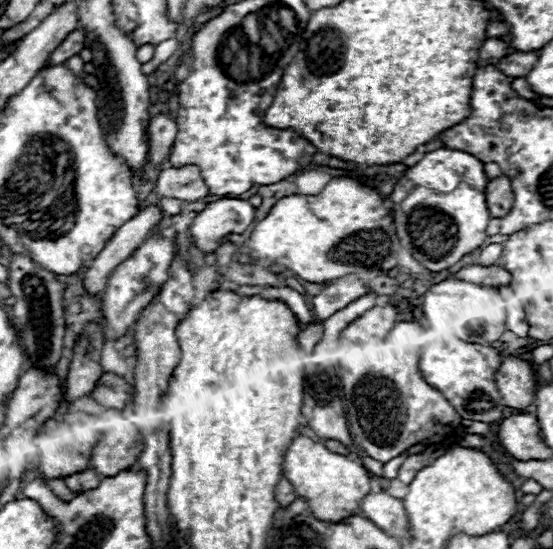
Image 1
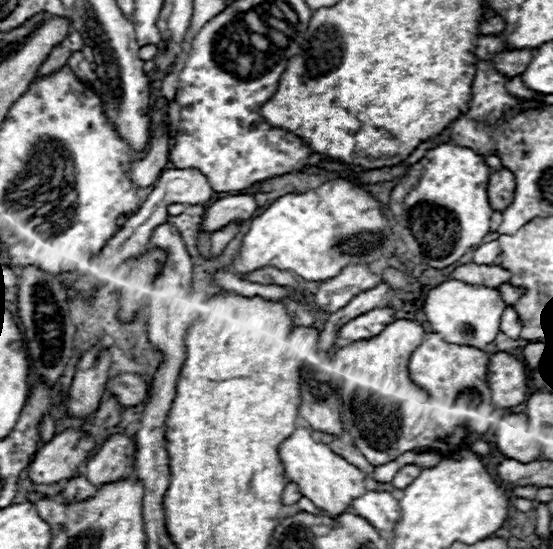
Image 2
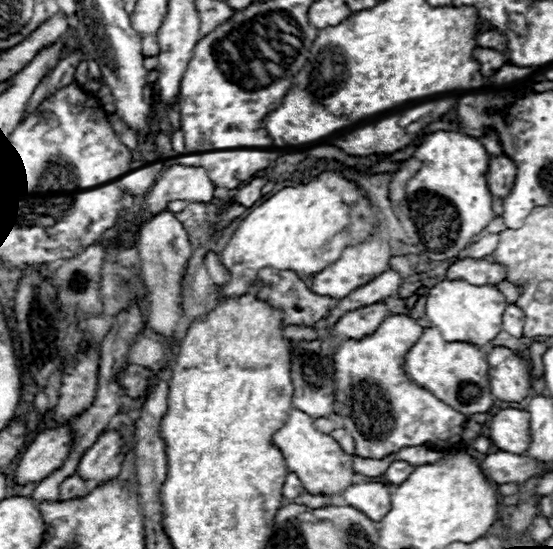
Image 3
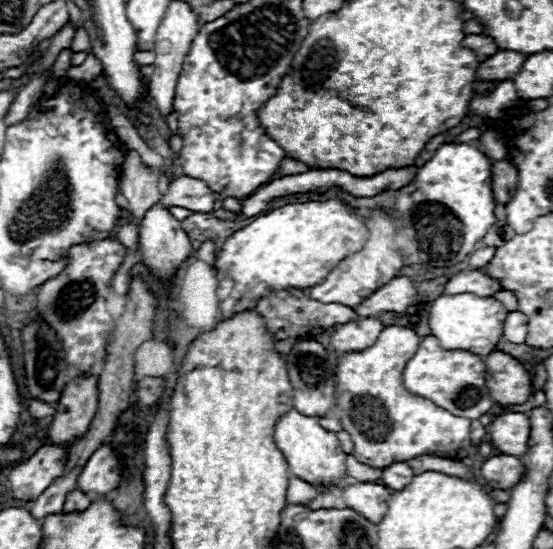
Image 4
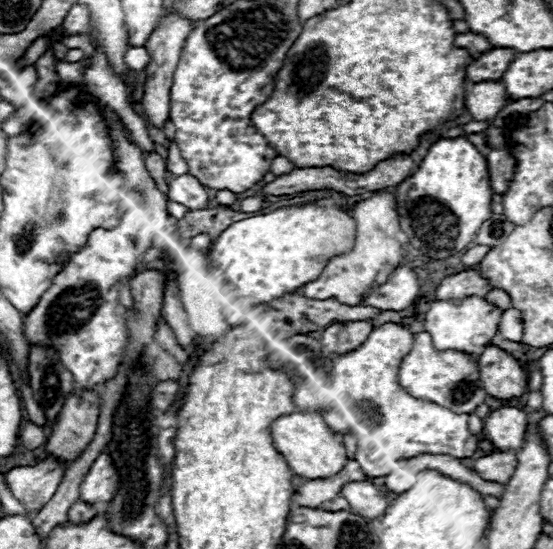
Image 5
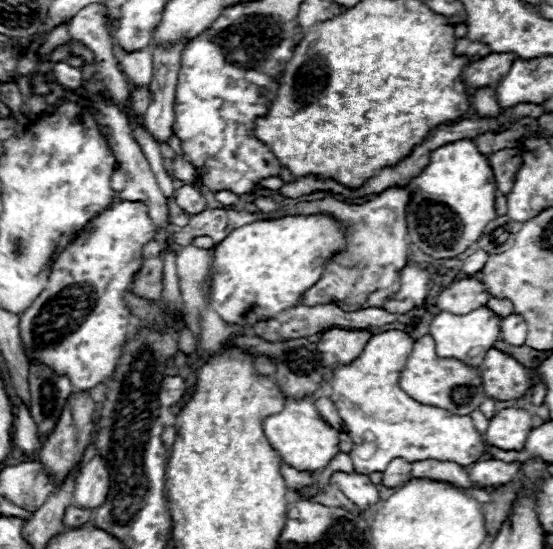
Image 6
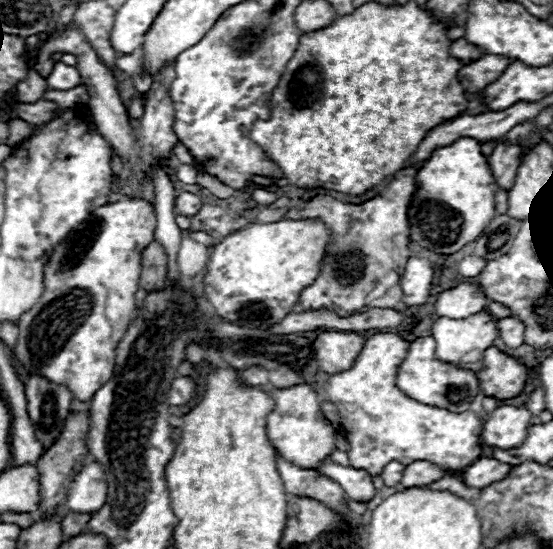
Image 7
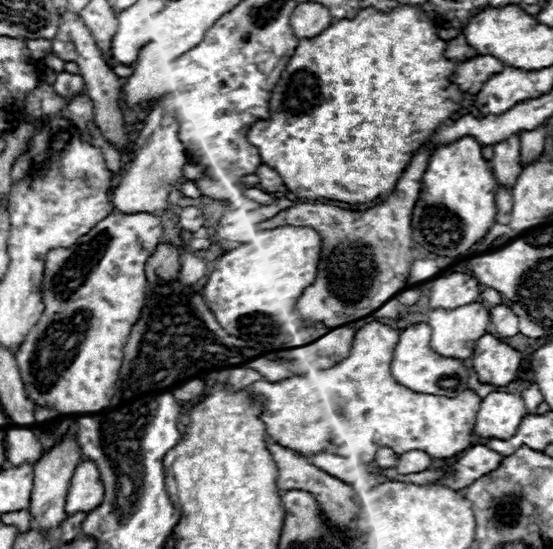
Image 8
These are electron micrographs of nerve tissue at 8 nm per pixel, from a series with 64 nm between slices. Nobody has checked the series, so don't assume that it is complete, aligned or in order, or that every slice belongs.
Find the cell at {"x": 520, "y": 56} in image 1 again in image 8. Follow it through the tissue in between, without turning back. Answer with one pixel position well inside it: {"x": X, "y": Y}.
{"x": 472, "y": 76}

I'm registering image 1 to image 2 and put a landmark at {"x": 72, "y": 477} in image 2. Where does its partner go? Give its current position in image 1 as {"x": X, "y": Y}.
{"x": 74, "y": 474}

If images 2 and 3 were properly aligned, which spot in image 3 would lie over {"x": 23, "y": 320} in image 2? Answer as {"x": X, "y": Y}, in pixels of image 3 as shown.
{"x": 16, "y": 306}

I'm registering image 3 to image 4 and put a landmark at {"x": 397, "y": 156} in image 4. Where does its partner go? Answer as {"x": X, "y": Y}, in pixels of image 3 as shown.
{"x": 392, "y": 139}

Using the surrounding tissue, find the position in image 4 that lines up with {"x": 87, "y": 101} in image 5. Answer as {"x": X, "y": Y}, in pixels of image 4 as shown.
{"x": 91, "y": 105}

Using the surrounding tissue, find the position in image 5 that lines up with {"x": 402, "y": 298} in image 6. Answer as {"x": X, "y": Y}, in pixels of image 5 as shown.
{"x": 398, "y": 294}

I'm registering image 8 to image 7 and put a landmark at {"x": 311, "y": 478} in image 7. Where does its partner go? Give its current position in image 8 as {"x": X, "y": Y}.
{"x": 310, "y": 474}

